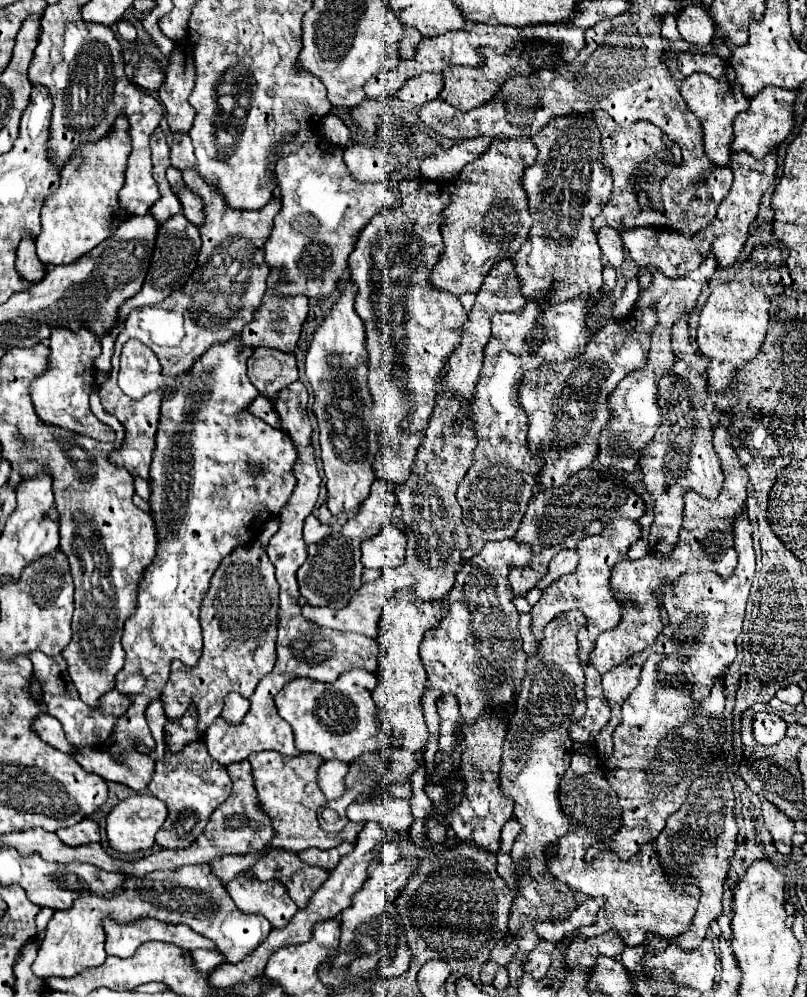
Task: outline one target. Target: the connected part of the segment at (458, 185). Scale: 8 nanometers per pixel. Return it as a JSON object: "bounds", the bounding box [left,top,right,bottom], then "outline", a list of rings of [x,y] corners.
{"bounds":[430,138,536,296],"outline":[[[512,138],[512,140],[494,140],[492,146],[474,162],[466,164],[458,178],[448,184],[450,192],[450,206],[442,212],[444,224],[442,224],[442,240],[444,240],[444,252],[440,254],[438,262],[434,264],[430,272],[430,286],[434,290],[448,292],[452,296],[462,296],[466,292],[478,292],[482,286],[482,280],[486,272],[504,258],[510,258],[512,252],[518,252],[522,244],[528,238],[528,230],[532,226],[530,214],[528,214],[528,202],[526,194],[522,192],[522,170],[528,164],[534,164],[536,160],[536,148],[530,138]]]}

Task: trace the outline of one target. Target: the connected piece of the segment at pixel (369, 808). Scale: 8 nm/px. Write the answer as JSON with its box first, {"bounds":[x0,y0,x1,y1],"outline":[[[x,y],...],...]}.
{"bounds":[348,798,412,830],"outline":[[[394,798],[394,800],[386,800],[386,802],[364,802],[364,804],[352,804],[348,808],[348,818],[354,822],[366,822],[366,820],[376,820],[380,822],[384,828],[392,828],[392,830],[402,830],[408,828],[412,822],[412,814],[410,814],[410,798],[402,800],[402,798]]]}

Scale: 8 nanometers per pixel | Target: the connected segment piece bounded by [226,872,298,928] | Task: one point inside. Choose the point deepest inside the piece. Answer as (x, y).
(253, 896)

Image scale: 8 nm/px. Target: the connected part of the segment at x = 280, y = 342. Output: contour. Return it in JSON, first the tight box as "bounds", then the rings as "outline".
{"bounds":[240,288,308,352],"outline":[[[270,288],[262,298],[260,310],[254,314],[254,320],[242,330],[240,344],[244,348],[276,348],[280,352],[294,352],[302,324],[308,314],[306,296],[290,296],[290,300],[270,300]]]}

